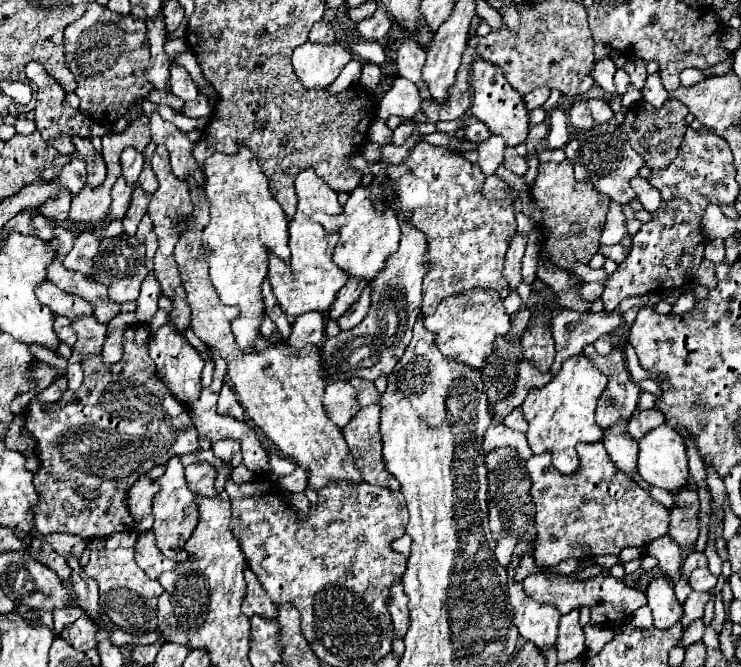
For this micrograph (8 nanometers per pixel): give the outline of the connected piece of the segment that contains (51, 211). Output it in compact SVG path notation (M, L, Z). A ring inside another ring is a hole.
M60 190L56 198L50 198L40 210L38 214L54 218L54 220L66 220L68 212L70 212L70 202L72 202L72 192L68 190Z

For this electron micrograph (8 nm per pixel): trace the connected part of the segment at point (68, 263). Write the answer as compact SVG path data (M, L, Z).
M82 228L76 234L72 250L64 258L64 266L68 270L76 270L84 276L92 274L92 258L98 254L100 236L92 228Z

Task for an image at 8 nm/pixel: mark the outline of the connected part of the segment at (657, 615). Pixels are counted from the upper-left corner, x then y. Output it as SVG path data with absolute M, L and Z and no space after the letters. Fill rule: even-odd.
M662 578L650 580L646 588L646 596L656 628L670 628L670 624L682 618L682 608L674 596L674 590L670 588L670 584L666 584L666 580Z

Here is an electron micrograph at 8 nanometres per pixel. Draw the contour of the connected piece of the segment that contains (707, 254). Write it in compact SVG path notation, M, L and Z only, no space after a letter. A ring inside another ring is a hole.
M722 240L708 242L708 246L704 250L704 258L710 260L712 264L720 264L724 260L724 242Z

